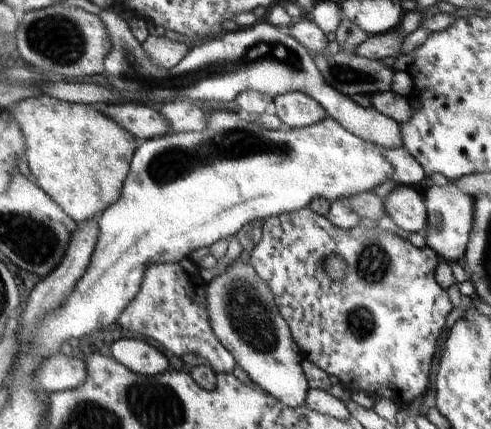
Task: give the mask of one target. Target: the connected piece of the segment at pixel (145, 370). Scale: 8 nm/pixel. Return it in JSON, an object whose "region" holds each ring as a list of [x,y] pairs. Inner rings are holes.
{"region":[[[123,338],[111,345],[111,356],[141,376],[155,376],[169,370],[165,355],[149,343]]]}

